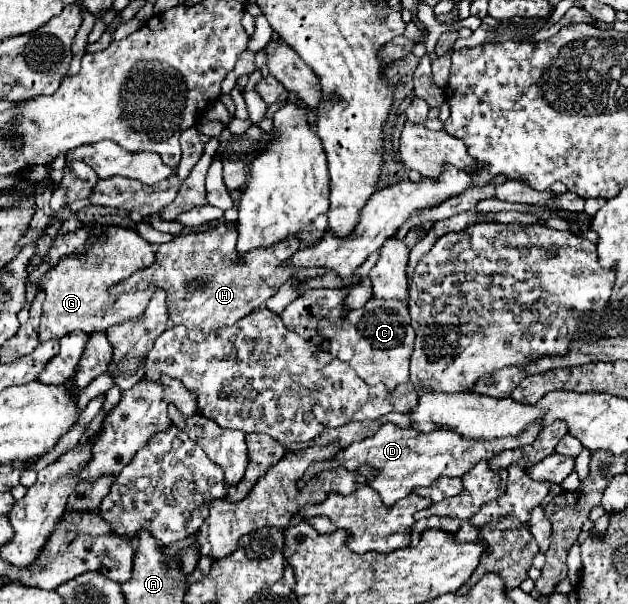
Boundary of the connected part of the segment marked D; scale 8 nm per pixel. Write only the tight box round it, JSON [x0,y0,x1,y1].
[327,421,541,505]

